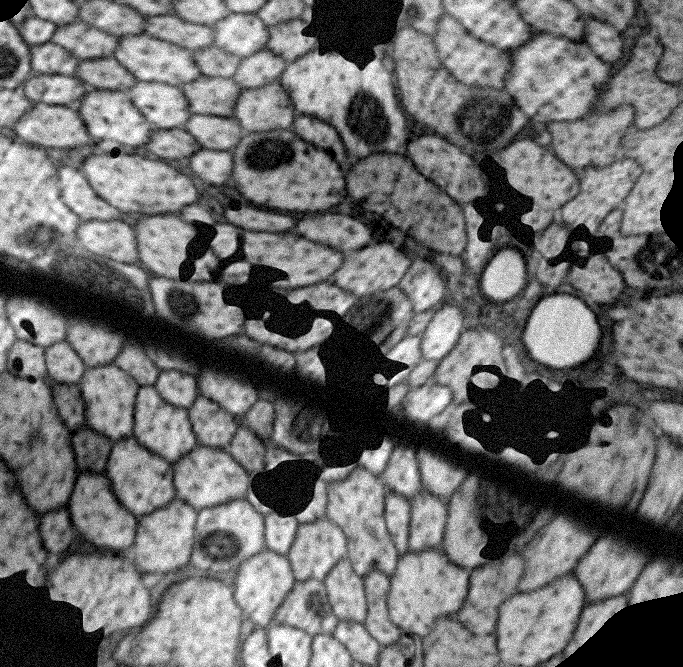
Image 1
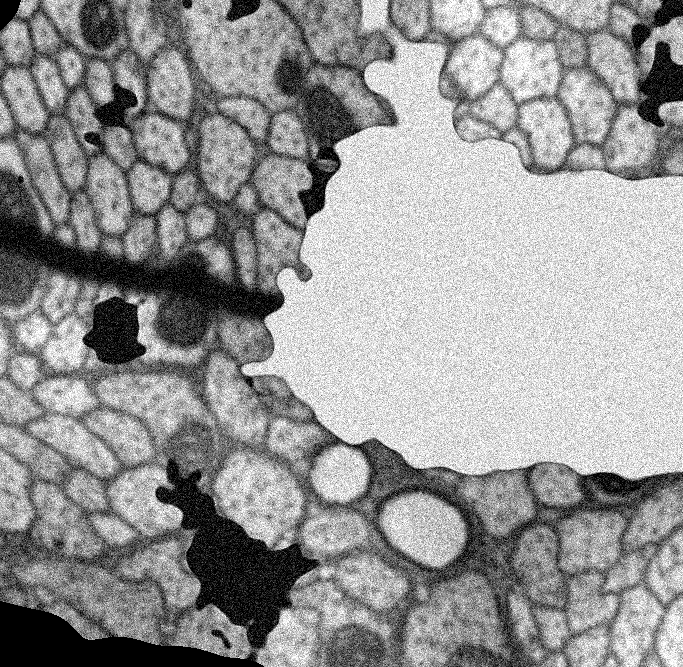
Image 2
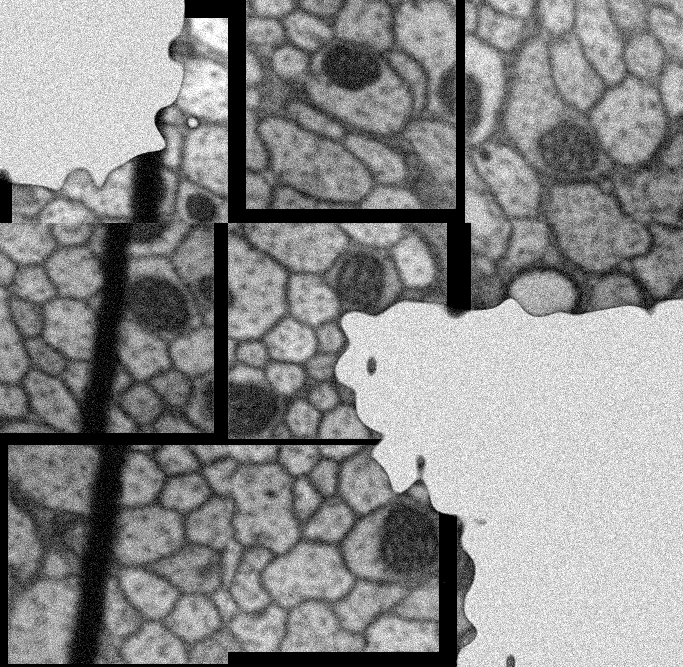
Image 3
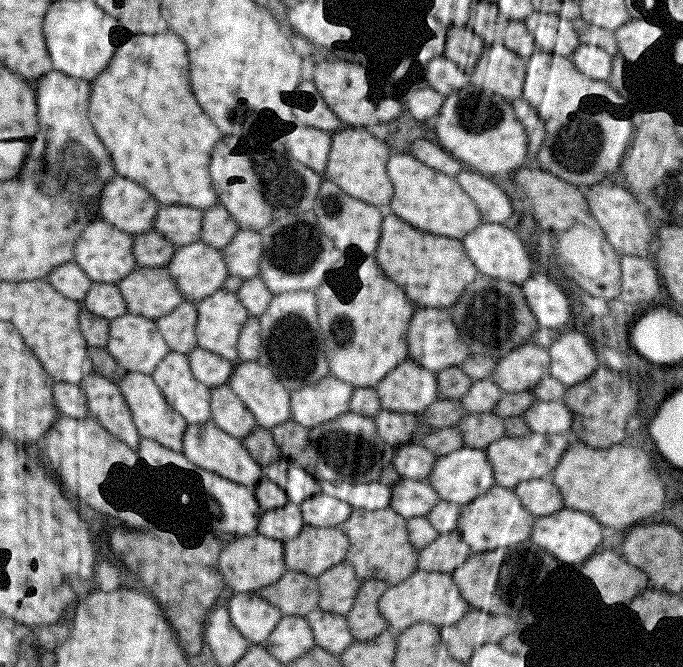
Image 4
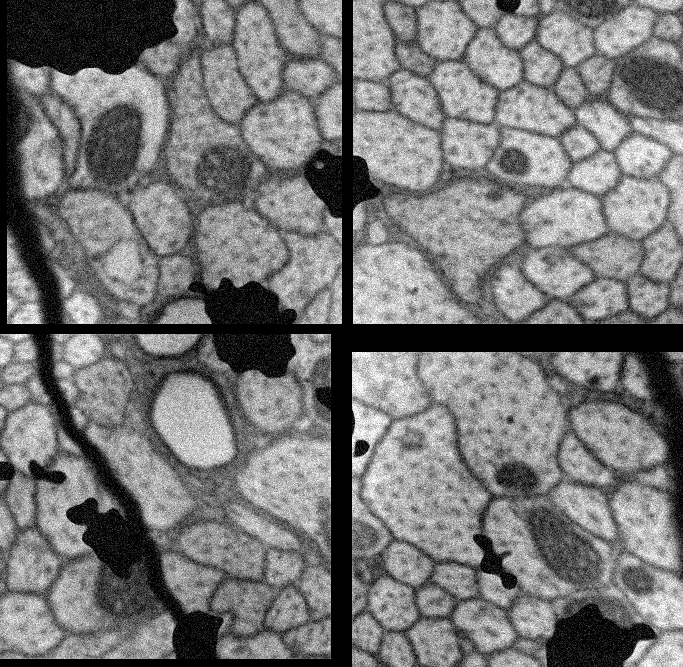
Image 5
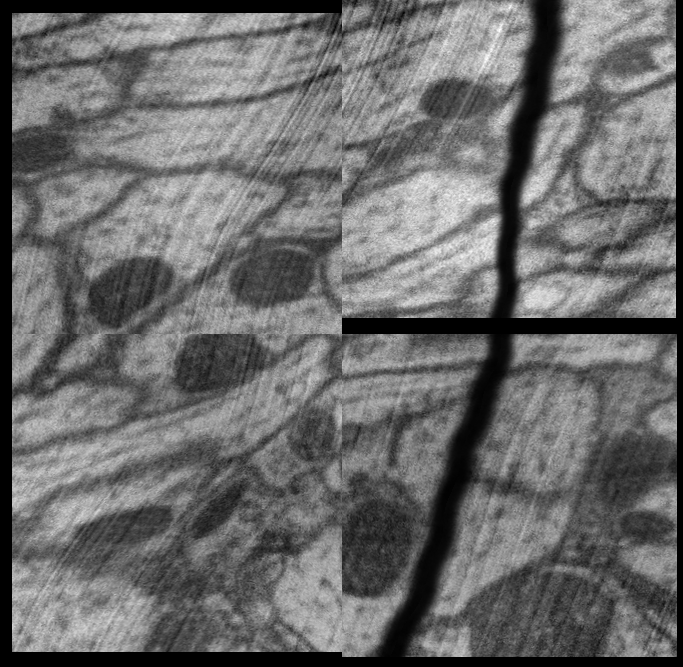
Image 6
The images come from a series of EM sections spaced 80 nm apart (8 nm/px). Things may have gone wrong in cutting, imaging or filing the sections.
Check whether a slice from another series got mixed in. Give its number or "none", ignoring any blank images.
6

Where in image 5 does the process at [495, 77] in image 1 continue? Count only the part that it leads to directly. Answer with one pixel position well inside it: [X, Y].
[229, 97]

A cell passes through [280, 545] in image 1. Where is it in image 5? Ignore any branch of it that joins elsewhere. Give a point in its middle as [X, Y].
[599, 172]

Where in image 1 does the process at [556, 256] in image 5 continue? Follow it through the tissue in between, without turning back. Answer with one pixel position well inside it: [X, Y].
[293, 649]

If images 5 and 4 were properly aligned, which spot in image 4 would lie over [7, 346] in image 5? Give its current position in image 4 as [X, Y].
[426, 376]

